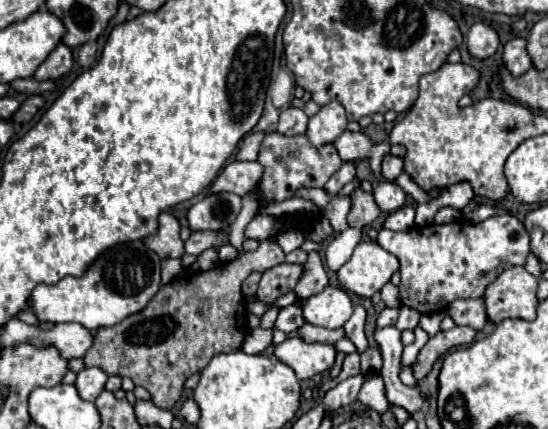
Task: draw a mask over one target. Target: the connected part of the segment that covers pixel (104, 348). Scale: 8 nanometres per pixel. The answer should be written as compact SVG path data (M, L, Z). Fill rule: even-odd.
M263 240L257 250L237 256L233 262L161 286L155 298L139 314L125 318L119 326L97 330L93 346L83 356L85 366L97 366L109 376L129 376L135 386L143 386L151 392L153 402L159 408L171 408L183 392L179 386L185 378L203 370L191 368L197 358L211 360L215 354L235 352L243 346L249 330L245 296L241 294L243 280L253 270L269 270L283 262L285 254L277 242Z

